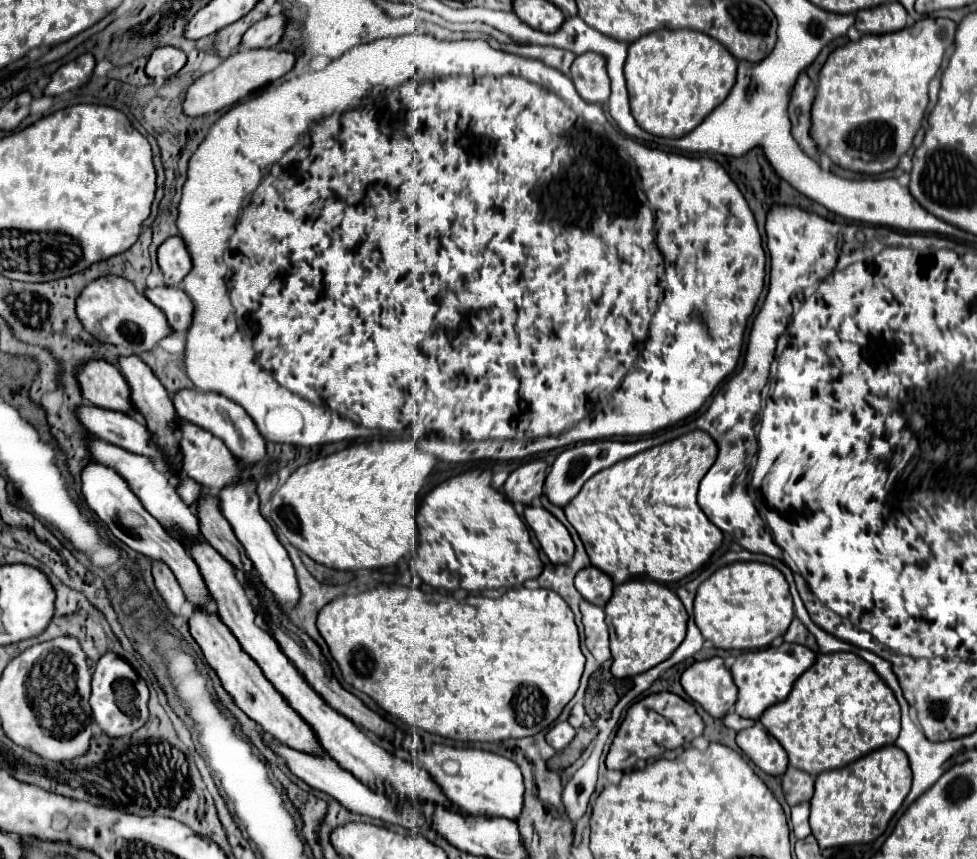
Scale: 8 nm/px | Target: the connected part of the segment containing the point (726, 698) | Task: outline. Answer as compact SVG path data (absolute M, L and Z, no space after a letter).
M710 658L684 670L680 684L710 716L724 718L737 701L738 690L722 658Z

